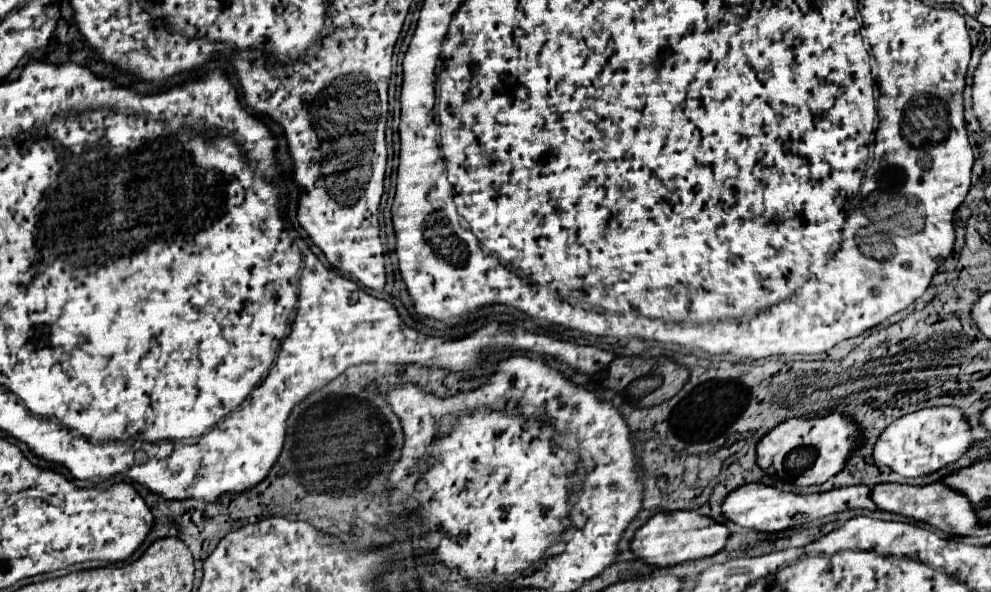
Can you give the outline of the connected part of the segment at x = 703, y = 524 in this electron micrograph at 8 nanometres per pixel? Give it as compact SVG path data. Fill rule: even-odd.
M661 512L651 516L633 536L631 540L631 552L653 566L673 566L685 560L695 560L703 556L713 556L725 546L725 540L729 536L727 526L721 522L699 516L695 512Z

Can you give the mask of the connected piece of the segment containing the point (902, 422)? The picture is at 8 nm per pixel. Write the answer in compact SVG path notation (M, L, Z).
M953 406L939 408L923 408L913 414L905 414L905 418L897 418L891 422L873 446L873 460L877 464L885 464L901 476L927 476L955 460L959 460L967 448L973 444L973 436L969 434L969 426L963 420L961 410Z

